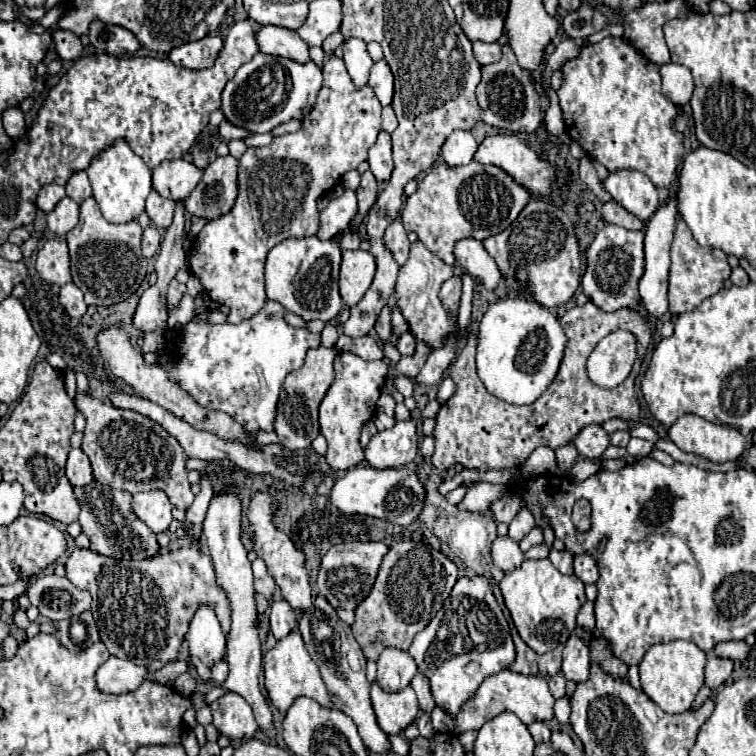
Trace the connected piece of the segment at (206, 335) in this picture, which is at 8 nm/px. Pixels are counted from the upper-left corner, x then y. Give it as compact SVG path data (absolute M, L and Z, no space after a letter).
M267 300L267 304L263 306L259 314L255 314L249 320L243 320L241 324L211 324L207 322L207 310L199 312L189 324L181 328L181 340L167 342L165 346L171 362L175 362L175 366L167 370L169 380L179 384L179 388L185 388L185 392L189 392L189 396L193 396L197 404L229 414L241 426L245 426L247 432L253 432L253 434L261 430L273 432L277 400L279 400L279 392L281 392L285 376L301 368L305 360L305 352L309 348L319 346L319 334L311 334L305 328L289 326L283 320L283 314L285 314L285 308L273 300Z

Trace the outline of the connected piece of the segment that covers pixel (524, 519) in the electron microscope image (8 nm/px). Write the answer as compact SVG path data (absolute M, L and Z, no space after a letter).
M521 508L519 514L509 524L509 538L519 542L519 540L523 540L533 530L533 526L535 526L533 514L527 508Z

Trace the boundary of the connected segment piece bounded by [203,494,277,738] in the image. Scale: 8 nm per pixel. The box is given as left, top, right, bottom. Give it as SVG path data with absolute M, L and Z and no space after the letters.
M221 494L215 496L209 504L209 510L205 514L203 530L207 536L209 554L213 558L213 566L219 578L219 584L229 596L231 612L233 612L233 624L227 638L227 662L229 662L229 678L225 680L225 688L231 692L241 694L247 704L251 704L255 720L259 724L259 730L267 738L275 738L277 728L271 714L271 708L265 700L265 696L259 690L257 678L261 672L261 640L257 630L257 612L255 612L255 600L253 600L253 574L251 574L251 562L247 560L247 550L241 542L241 504L235 494Z

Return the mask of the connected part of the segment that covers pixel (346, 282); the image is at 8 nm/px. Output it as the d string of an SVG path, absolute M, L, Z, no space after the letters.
M345 250L341 260L341 276L339 276L339 290L343 302L353 308L375 276L375 258L363 250Z

